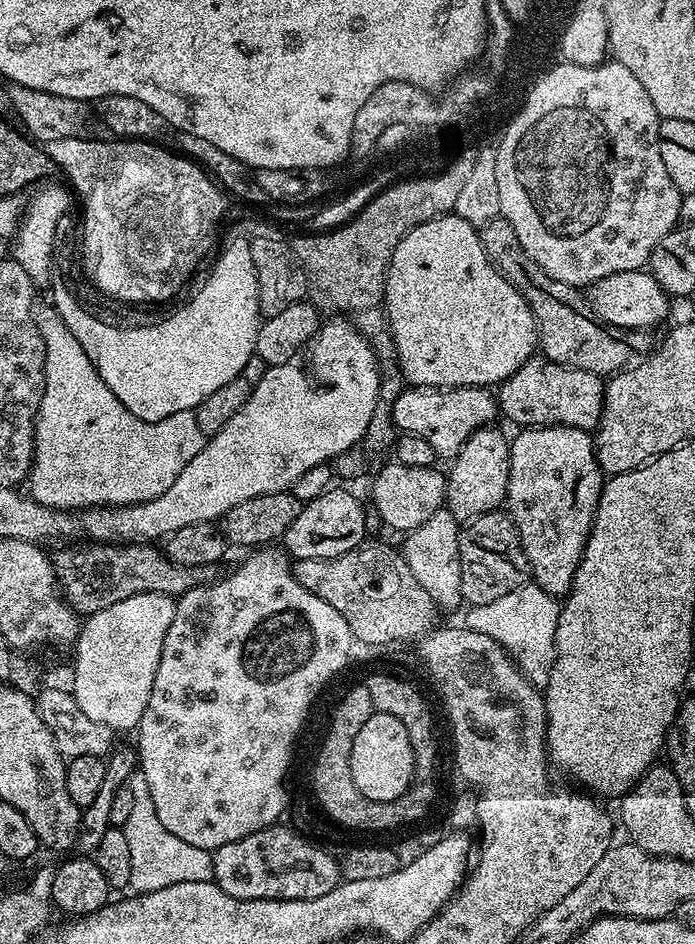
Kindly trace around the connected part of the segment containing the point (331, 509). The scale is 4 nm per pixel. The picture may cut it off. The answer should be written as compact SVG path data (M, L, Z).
M339 486L333 487L327 492L323 492L318 498L307 501L301 507L298 518L290 522L290 526L285 530L282 537L283 551L287 552L289 557L296 560L305 560L306 558L338 558L338 554L346 554L354 550L358 545L365 543L364 536L364 508L360 505L360 500L352 492L343 492Z

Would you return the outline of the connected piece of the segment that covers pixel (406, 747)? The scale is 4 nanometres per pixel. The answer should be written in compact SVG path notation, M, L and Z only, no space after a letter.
M373 711L352 742L350 773L353 774L354 786L362 795L374 802L390 802L400 798L411 788L417 773L415 752L411 749L407 723L393 714Z

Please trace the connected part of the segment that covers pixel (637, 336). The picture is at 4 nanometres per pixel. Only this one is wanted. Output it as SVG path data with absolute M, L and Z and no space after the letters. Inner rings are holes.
M497 218L486 222L479 229L479 234L482 246L486 250L491 263L504 260L508 266L512 264L516 268L518 264L522 264L522 266L528 268L530 280L524 280L524 286L520 286L520 289L518 289L518 286L514 286L514 290L518 290L518 294L522 294L522 298L526 298L526 302L534 314L538 333L538 348L547 359L567 368L586 370L594 373L595 376L607 378L637 363L637 361L653 351L653 333L648 330L640 331L630 328L630 334L634 334L634 338L628 338L628 346L614 346L608 340L600 340L600 342L594 340L594 336L590 336L590 322L588 320L584 320L584 318L576 316L572 310L556 304L556 280L550 278L550 274L543 272L529 258L526 250L522 250L522 242L518 242L518 234L514 234L514 226L510 226L508 220ZM632 346L635 347L630 352ZM616 348L620 348L620 350L616 350Z

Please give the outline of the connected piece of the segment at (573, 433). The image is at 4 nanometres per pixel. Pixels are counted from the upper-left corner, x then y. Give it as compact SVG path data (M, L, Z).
M561 424L545 428L521 427L520 432L510 440L508 461L510 470L508 487L508 505L506 511L511 516L522 550L526 554L531 579L546 594L555 598L568 595L578 570L578 562L584 553L592 523L596 517L596 507L604 489L605 473L600 470L596 460L594 440L585 429L567 428Z

